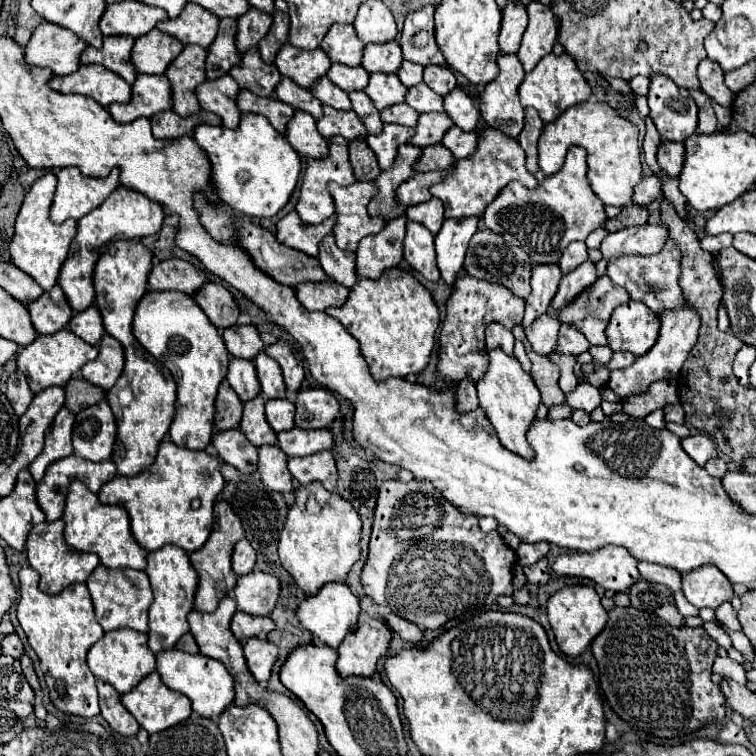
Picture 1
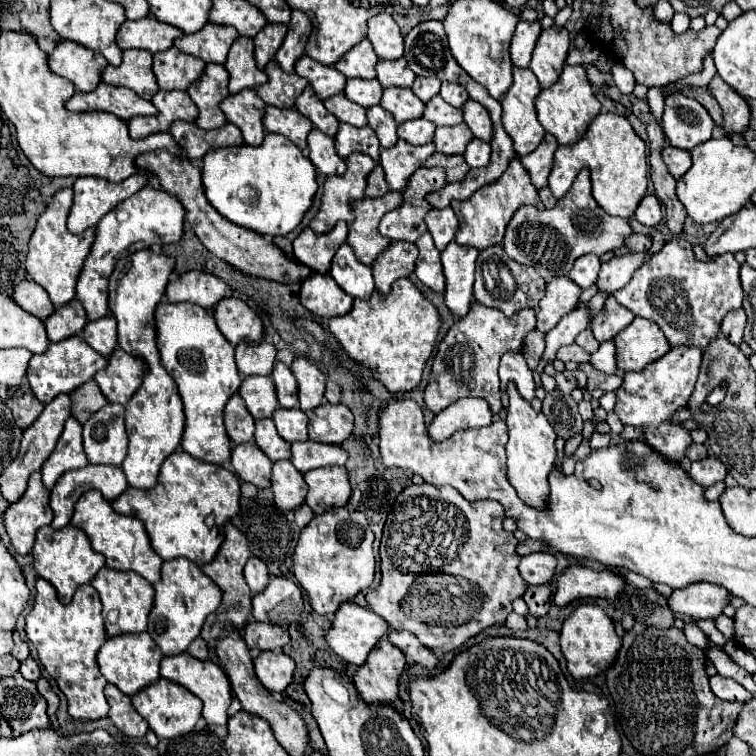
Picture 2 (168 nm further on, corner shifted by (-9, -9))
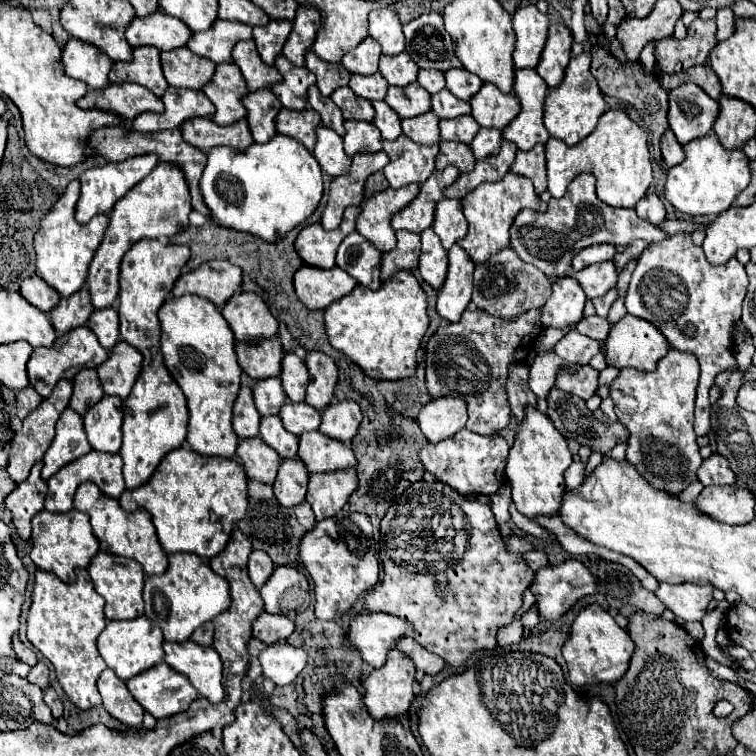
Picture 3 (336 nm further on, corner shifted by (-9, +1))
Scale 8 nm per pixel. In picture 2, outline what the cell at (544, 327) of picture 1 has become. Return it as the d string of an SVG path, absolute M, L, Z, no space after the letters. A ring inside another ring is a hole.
M574 343L574 345L562 347L562 351L558 351L556 359L560 359L562 363L578 363L580 365L580 363L586 363L590 359L590 355Z

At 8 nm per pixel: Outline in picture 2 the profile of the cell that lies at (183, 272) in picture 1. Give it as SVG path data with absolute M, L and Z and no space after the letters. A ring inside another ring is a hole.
M188 271L184 275L174 277L166 287L166 299L172 303L190 301L206 309L214 309L218 301L228 295L230 287L210 273Z

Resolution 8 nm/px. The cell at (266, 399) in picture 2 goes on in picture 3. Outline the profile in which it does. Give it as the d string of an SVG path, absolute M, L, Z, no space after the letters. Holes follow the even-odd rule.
M266 377L262 381L254 381L252 393L254 393L256 409L262 417L276 415L280 407L286 403L286 393L282 391L278 377Z

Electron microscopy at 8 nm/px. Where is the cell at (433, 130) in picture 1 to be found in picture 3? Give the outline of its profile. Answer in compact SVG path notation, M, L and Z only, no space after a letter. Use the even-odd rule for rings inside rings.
M472 115L456 117L456 119L442 119L440 121L440 141L458 141L458 143L470 143L474 135L478 133L478 125Z

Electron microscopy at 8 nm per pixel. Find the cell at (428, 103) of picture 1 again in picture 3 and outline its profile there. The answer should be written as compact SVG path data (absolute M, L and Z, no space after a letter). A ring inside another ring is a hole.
M442 89L436 95L432 95L432 111L440 119L454 119L454 117L470 115L470 103L456 99L448 89Z

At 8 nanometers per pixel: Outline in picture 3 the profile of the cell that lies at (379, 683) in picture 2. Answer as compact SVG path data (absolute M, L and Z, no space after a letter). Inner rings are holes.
M390 649L388 653L388 659L386 659L386 665L382 665L382 669L374 669L364 681L364 703L370 711L372 717L376 719L382 719L382 717L398 717L398 715L404 715L408 713L410 709L410 701L414 697L414 663L410 661L410 657L406 657L406 653L402 653L400 649Z

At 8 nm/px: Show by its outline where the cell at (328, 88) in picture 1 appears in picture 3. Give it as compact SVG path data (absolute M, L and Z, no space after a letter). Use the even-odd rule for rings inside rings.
M350 87L336 89L332 93L332 101L342 109L344 119L354 119L354 121L372 121L374 119L372 103L354 95L354 91Z

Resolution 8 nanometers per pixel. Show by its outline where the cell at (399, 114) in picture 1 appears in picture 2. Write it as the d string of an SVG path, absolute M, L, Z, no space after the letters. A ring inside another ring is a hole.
M424 117L398 125L398 137L412 145L426 145L432 141L436 125Z

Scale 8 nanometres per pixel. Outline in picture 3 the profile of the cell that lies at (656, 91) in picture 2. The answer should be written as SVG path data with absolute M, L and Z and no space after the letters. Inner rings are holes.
M648 43L642 53L640 53L640 63L642 63L642 69L646 69L646 73L652 73L656 75L658 71L654 69L654 43Z

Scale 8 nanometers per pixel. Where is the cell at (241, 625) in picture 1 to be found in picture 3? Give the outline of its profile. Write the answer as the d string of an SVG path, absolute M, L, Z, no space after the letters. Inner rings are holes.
M262 613L252 623L252 637L264 641L266 645L284 643L292 635L292 631L294 631L294 623L284 615Z

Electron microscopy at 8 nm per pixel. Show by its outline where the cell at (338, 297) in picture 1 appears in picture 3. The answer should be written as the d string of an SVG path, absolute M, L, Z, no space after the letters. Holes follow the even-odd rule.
M302 265L294 275L294 287L298 299L308 309L326 309L330 303L350 295L356 281L340 267L318 269Z

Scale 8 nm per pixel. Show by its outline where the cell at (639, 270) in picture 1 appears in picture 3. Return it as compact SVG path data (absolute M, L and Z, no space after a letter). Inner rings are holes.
M676 233L666 241L650 243L638 259L632 281L626 291L626 309L630 315L654 323L670 347L690 351L700 363L700 385L696 395L696 435L710 431L708 391L720 371L736 367L732 325L740 319L742 299L746 295L748 277L744 265L732 257L726 265L710 265L702 247L696 247L688 233Z

